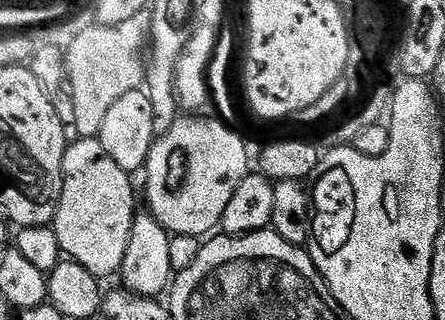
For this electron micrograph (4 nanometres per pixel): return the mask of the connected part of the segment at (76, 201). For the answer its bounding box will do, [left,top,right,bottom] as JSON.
[52,137,136,281]

